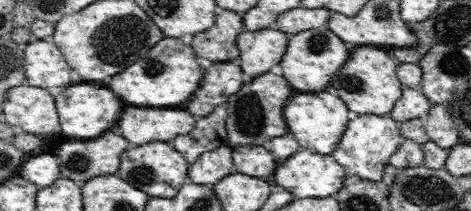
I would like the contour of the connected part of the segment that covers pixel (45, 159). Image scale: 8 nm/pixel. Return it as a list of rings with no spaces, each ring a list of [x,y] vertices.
[[[56,152],[52,155],[40,153],[38,156],[26,156],[18,174],[35,183],[36,189],[44,189],[61,177],[59,160]]]

